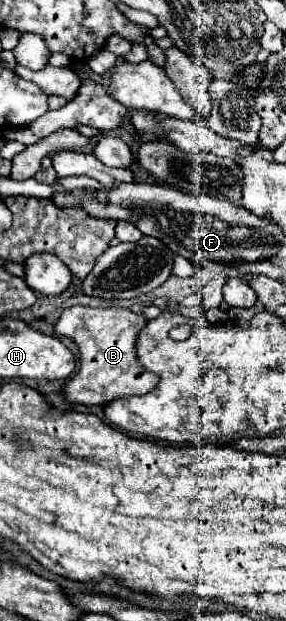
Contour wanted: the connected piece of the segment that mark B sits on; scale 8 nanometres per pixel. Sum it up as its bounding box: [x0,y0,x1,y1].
[54,305,158,405]

